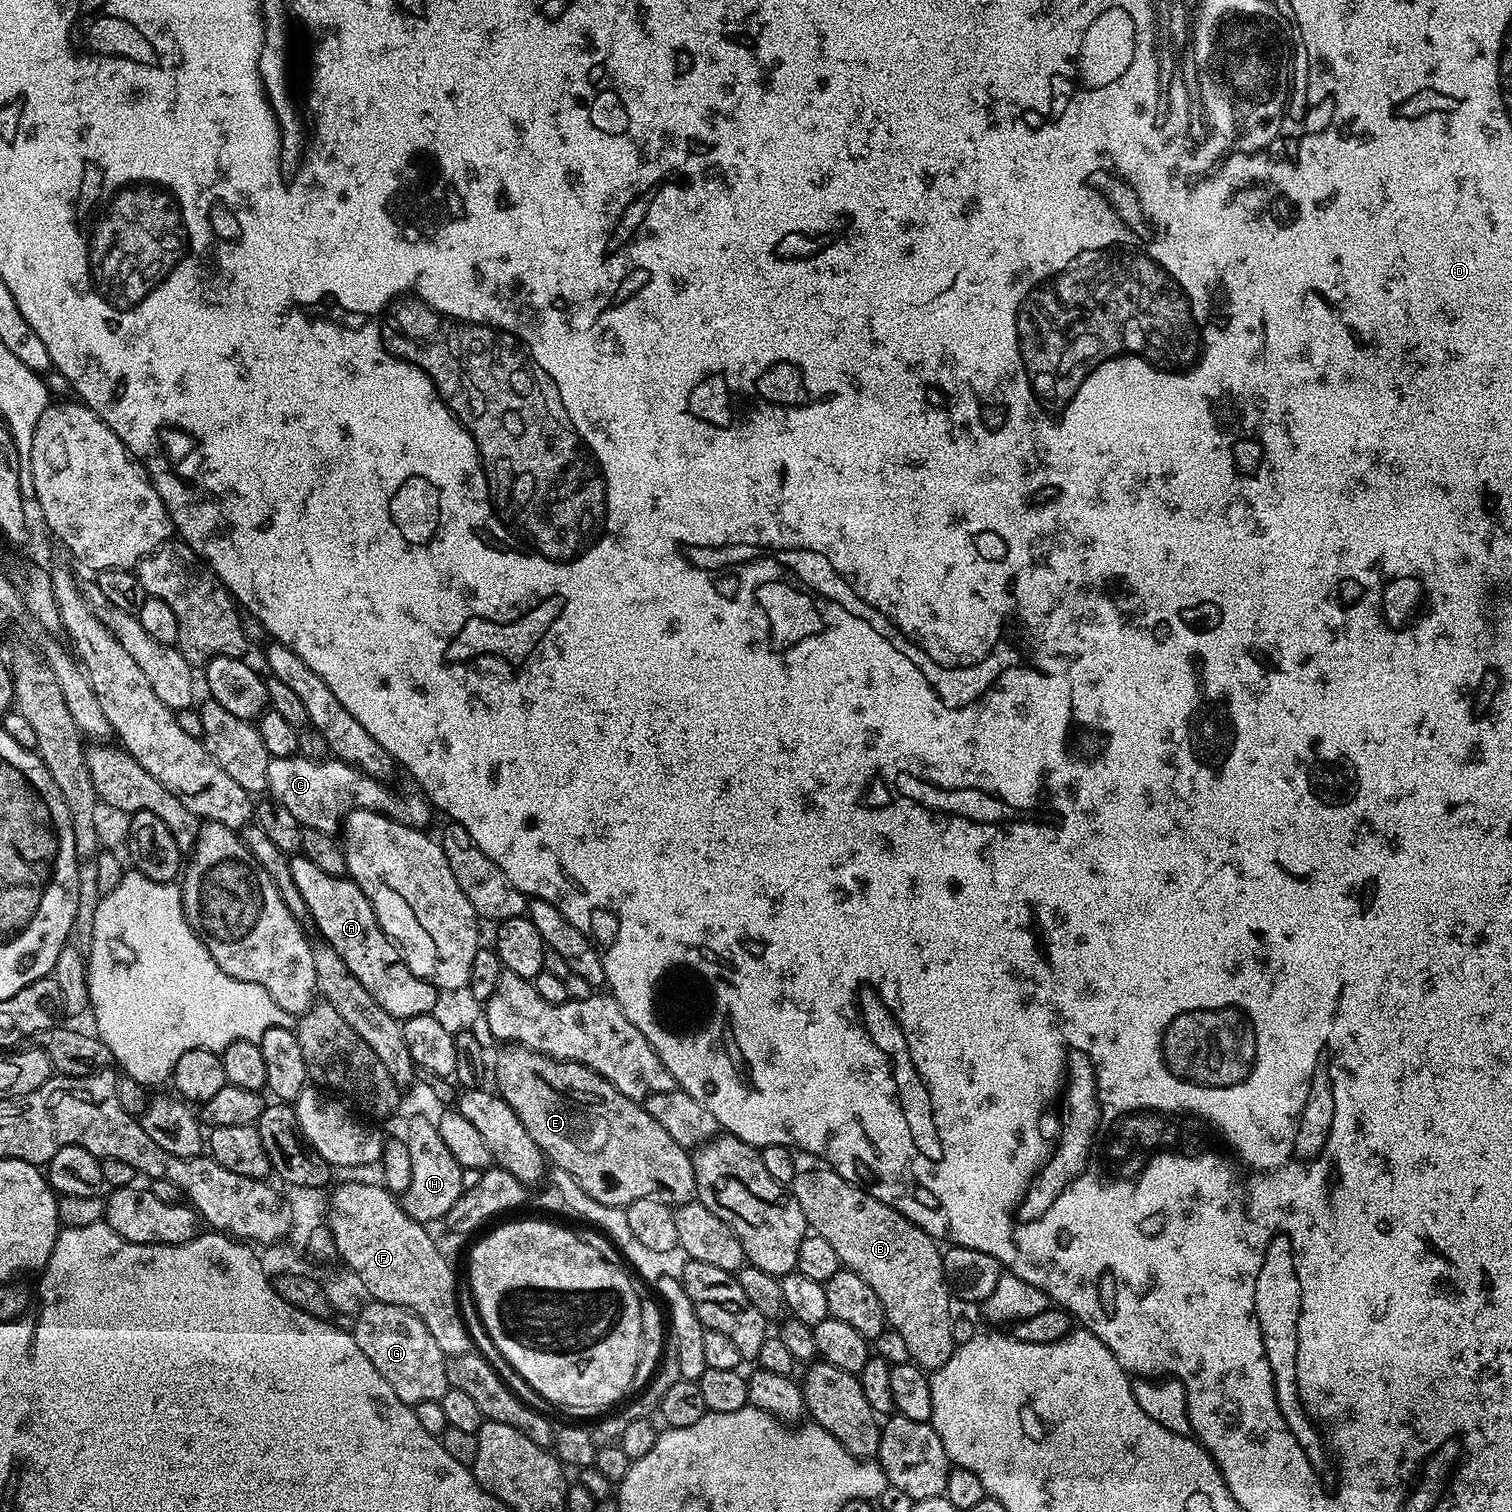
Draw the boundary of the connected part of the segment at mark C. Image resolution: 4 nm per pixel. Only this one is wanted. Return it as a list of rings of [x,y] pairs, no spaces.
[[[297,754],[290,758],[271,758],[268,762],[268,792],[271,799],[286,806],[286,810],[290,810],[290,814],[294,814],[304,828],[336,834],[355,808],[365,808],[371,812],[383,812],[411,828],[427,829],[427,824],[434,817],[434,809],[428,803],[427,796],[419,790],[399,796],[386,785],[363,769],[335,758],[311,760]]]

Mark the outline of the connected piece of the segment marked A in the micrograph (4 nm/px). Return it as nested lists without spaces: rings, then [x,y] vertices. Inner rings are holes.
[[[302,854],[293,855],[289,859],[289,864],[290,874],[294,876],[294,886],[298,886],[298,894],[302,894],[302,902],[306,902],[311,923],[316,923],[317,930],[324,935],[323,943],[338,952],[339,957],[350,968],[351,974],[354,974],[354,978],[358,978],[362,986],[370,990],[370,998],[374,998],[374,1002],[378,1002],[378,1006],[382,1006],[386,1014],[390,1014],[395,1020],[401,1022],[415,1016],[426,1016],[432,1013],[438,989],[428,980],[418,978],[406,966],[406,962],[400,957],[399,948],[380,929],[378,918],[366,894],[362,894],[359,886],[347,875],[331,876],[326,874],[326,870],[318,870],[318,866],[314,866],[314,862],[310,862]]]

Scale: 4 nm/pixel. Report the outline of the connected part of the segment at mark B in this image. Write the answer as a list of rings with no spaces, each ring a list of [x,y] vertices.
[[[816,1166],[820,1168],[812,1168],[809,1172],[804,1170],[797,1171],[794,1182],[790,1186],[790,1194],[798,1202],[798,1206],[802,1206],[802,1214],[808,1219],[809,1229],[815,1235],[826,1238],[826,1242],[830,1242],[830,1246],[834,1246],[841,1265],[847,1271],[858,1274],[866,1282],[866,1286],[870,1286],[870,1290],[874,1290],[874,1294],[878,1294],[878,1302],[882,1302],[884,1307],[884,1319],[890,1325],[891,1331],[902,1334],[902,1338],[906,1341],[906,1347],[909,1348],[912,1360],[919,1364],[925,1370],[935,1370],[942,1367],[952,1356],[954,1347],[952,1342],[952,1322],[954,1319],[954,1311],[952,1312],[953,1297],[948,1290],[948,1283],[944,1280],[944,1257],[942,1248],[932,1237],[927,1236],[916,1224],[911,1224],[909,1220],[898,1210],[894,1210],[890,1206],[886,1206],[882,1202],[878,1202],[878,1198],[874,1198],[869,1192],[864,1191],[859,1184],[852,1184],[846,1178],[842,1178],[837,1172],[833,1172],[827,1166]]]

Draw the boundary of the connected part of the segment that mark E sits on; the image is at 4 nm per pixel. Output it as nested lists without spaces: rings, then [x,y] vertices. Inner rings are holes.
[[[505,1043],[501,1048],[504,1049],[496,1056],[498,1095],[518,1114],[522,1126],[526,1126],[526,1134],[534,1138],[545,1157],[555,1167],[566,1170],[594,1202],[624,1208],[630,1202],[638,1202],[638,1198],[654,1198],[673,1206],[696,1200],[696,1179],[689,1149],[678,1146],[678,1142],[650,1118],[643,1103],[626,1098],[626,1094],[619,1092],[606,1078],[581,1064],[543,1056],[521,1044]]]

